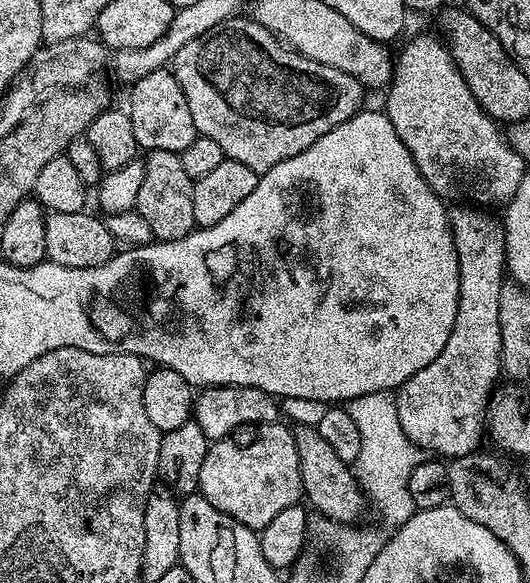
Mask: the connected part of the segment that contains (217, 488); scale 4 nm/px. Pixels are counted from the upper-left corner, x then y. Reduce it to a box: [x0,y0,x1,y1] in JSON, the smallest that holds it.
[199,421,302,532]

